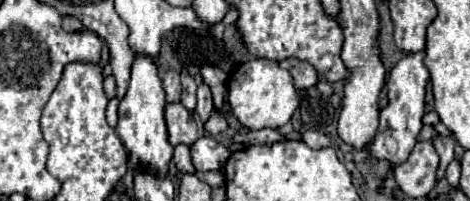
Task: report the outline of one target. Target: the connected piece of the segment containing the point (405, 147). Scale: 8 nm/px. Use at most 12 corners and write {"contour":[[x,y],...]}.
{"contour":[[409,53],[387,79],[389,105],[367,147],[397,167],[423,127],[429,71]]}

